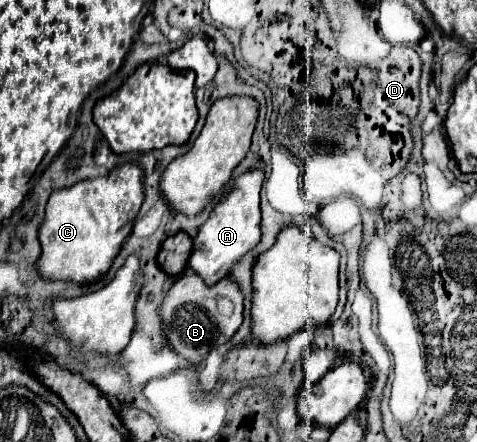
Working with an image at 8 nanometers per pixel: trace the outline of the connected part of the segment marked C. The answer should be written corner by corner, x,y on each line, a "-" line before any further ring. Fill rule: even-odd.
122,164
102,178
80,180
70,188
52,192
40,226
40,276
74,282
90,282
104,276
118,256
124,238
132,232
142,198
144,172
136,164

